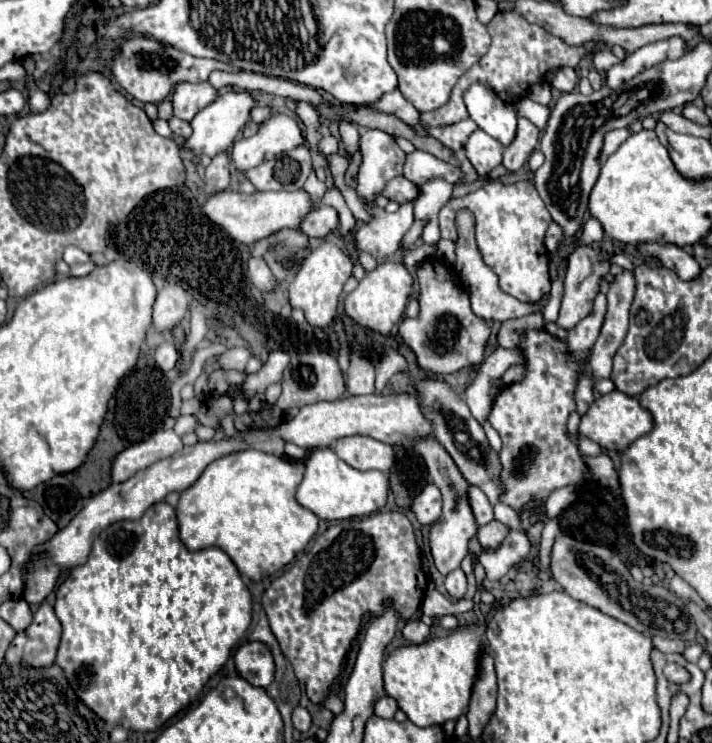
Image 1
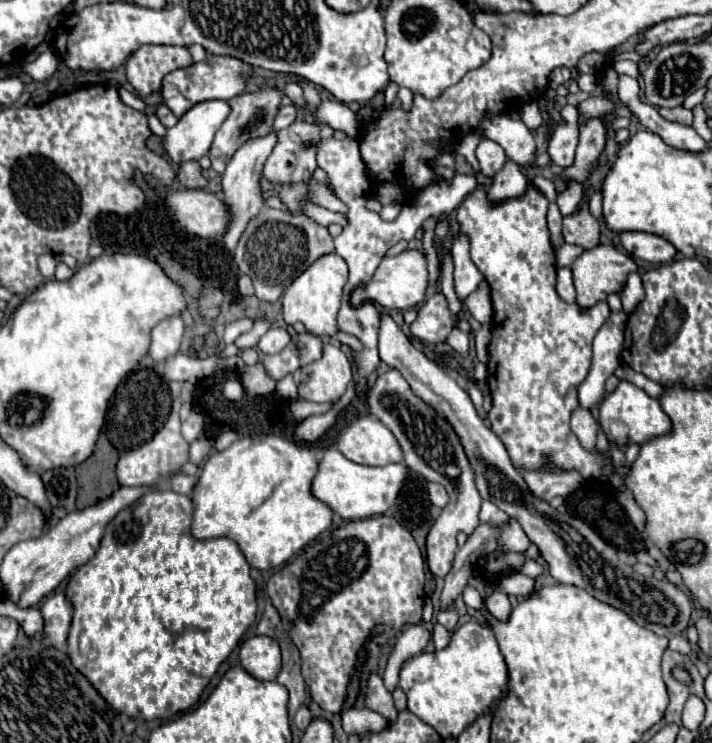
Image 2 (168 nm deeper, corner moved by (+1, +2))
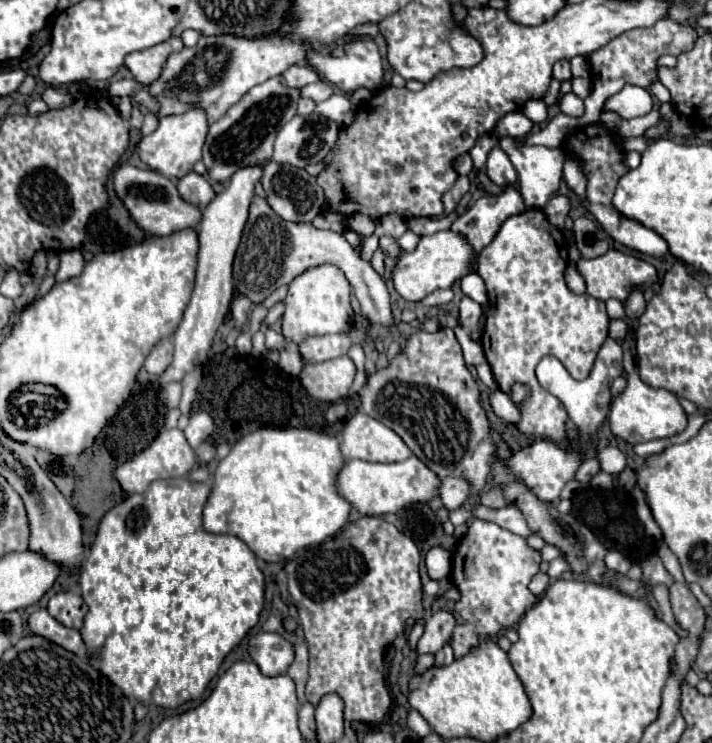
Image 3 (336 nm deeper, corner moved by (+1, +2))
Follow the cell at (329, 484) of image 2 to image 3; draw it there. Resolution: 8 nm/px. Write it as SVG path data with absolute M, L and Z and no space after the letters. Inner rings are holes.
M416 456L404 462L374 464L366 460L348 460L338 474L338 492L364 516L384 516L396 514L412 504L426 504L438 496L440 478L428 470L424 462Z

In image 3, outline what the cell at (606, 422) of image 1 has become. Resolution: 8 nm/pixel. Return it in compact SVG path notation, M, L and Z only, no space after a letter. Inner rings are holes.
M628 333L624 342L622 342L623 359L622 365L624 367L624 374L628 378L628 386L626 390L616 396L612 400L610 406L610 428L616 436L620 436L622 440L630 442L630 444L638 444L638 442L650 442L650 440L660 440L660 438L670 438L674 434L680 434L688 420L686 420L686 412L682 408L682 404L678 402L678 396L662 390L662 388L652 388L648 384L644 384L638 376L636 363L635 340L633 333Z

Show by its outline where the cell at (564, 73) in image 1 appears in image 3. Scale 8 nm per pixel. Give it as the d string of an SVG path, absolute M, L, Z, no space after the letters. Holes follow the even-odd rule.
M558 60L554 64L554 70L552 70L552 76L556 80L572 80L572 74L570 74L570 62L568 60Z

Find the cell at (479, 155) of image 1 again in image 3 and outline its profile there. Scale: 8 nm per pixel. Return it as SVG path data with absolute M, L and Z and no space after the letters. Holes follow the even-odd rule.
M494 148L490 154L488 154L488 162L486 162L486 172L488 172L488 178L506 188L506 186L514 186L516 180L518 180L518 174L516 174L516 168L512 166L508 154L502 150L502 148Z

